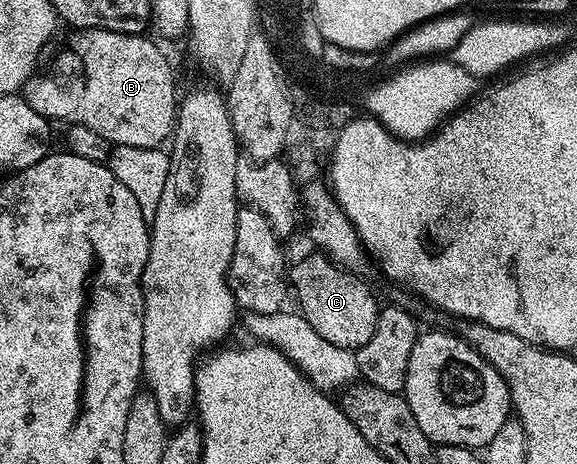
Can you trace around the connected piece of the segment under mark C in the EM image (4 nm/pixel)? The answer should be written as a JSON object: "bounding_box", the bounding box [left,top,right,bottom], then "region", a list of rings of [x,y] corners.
{"bounding_box":[294,251,381,351],"region":[[[312,251],[309,257],[302,258],[296,265],[294,301],[296,297],[297,303],[300,304],[297,305],[298,311],[304,316],[306,323],[310,323],[310,327],[314,327],[314,331],[318,331],[318,335],[322,335],[322,339],[334,343],[334,347],[346,347],[355,351],[362,347],[362,343],[367,343],[370,335],[374,335],[374,325],[378,323],[381,306],[376,305],[376,297],[364,280],[363,276],[340,268],[339,265],[334,264],[329,257],[325,257],[319,251]]]}

